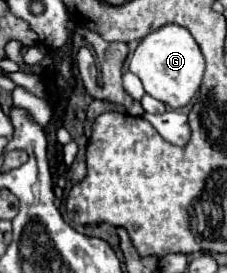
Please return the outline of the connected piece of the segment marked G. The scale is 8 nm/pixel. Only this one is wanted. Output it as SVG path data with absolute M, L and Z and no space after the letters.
M165 25L157 31L151 31L145 39L141 39L139 47L131 57L129 69L141 79L145 91L151 97L163 101L173 109L179 109L185 107L199 91L203 81L203 71L205 71L205 59L199 51L199 45L195 43L195 39L185 27Z

